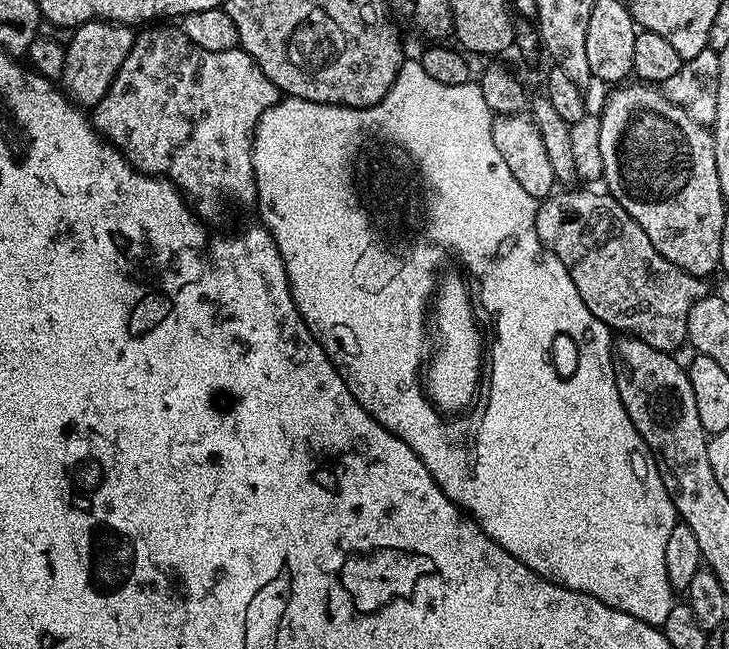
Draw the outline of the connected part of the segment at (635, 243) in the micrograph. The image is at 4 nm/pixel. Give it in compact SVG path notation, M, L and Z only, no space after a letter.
M560 191L549 196L547 200L539 201L536 209L536 229L538 230L538 238L544 244L545 249L555 254L558 262L562 262L562 266L566 266L570 278L574 278L574 286L578 286L578 294L582 294L582 302L586 302L586 310L590 310L590 314L594 314L594 318L598 318L613 333L634 335L646 346L652 346L654 350L675 353L676 348L685 347L688 338L690 310L694 306L694 302L698 302L704 296L709 295L709 281L699 276L692 276L686 270L674 266L674 262L662 258L662 254L658 254L658 250L654 250L654 242L650 242L650 238L646 238L646 230L642 230L642 226L638 226L638 222L634 222L634 218L630 218L630 214L626 214L626 210L622 210L622 206L613 196L607 195L603 191L600 191L601 193Z

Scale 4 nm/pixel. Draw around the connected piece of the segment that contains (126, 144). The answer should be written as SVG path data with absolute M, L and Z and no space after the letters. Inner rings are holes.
M164 26L145 27L141 31L145 32L141 36L139 33L133 39L130 54L126 54L126 62L122 62L122 66L116 72L114 82L110 82L110 90L106 90L102 102L98 102L95 108L91 109L92 127L113 148L120 151L124 155L124 159L129 160L137 172L145 172L148 176L163 176L171 180L186 197L189 205L201 217L208 218L207 216L218 215L224 208L224 200L233 200L236 204L255 205L256 179L254 178L254 168L252 166L252 138L256 134L256 127L262 118L262 114L270 106L274 106L277 100L281 99L280 89L274 86L274 82L270 82L270 78L266 74L262 74L262 70L254 62L254 58L250 58L250 54L246 54L243 48L237 46L230 50L202 50L202 46L194 46L194 42L190 42L190 38L186 38L186 34L180 27L160 27Z

